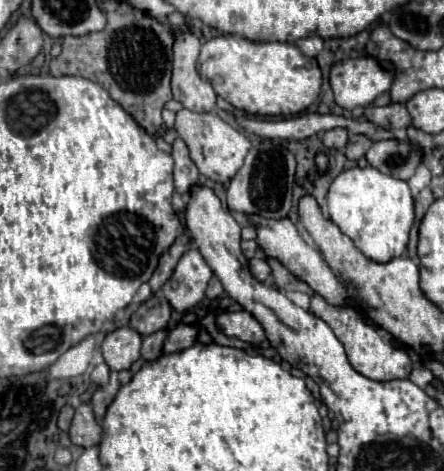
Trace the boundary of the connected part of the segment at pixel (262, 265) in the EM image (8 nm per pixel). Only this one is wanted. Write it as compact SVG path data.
M250 259L250 271L258 281L266 281L270 277L270 265L266 259Z

